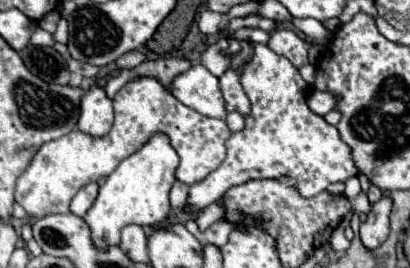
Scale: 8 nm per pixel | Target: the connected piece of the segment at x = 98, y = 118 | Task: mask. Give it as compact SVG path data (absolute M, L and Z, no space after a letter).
M91 85L91 89L81 99L81 113L77 127L83 133L89 133L93 137L103 137L109 133L113 125L113 107L111 99L105 93L105 87Z

